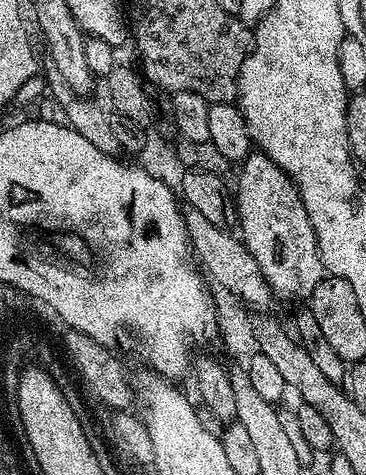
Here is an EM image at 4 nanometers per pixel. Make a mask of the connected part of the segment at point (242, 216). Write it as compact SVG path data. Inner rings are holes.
M249 154L238 169L240 176L236 179L236 191L234 187L234 219L240 222L238 235L244 248L258 263L262 277L277 300L307 300L320 280L325 278L326 272L318 253L314 225L310 225L298 189L292 178L266 154Z

